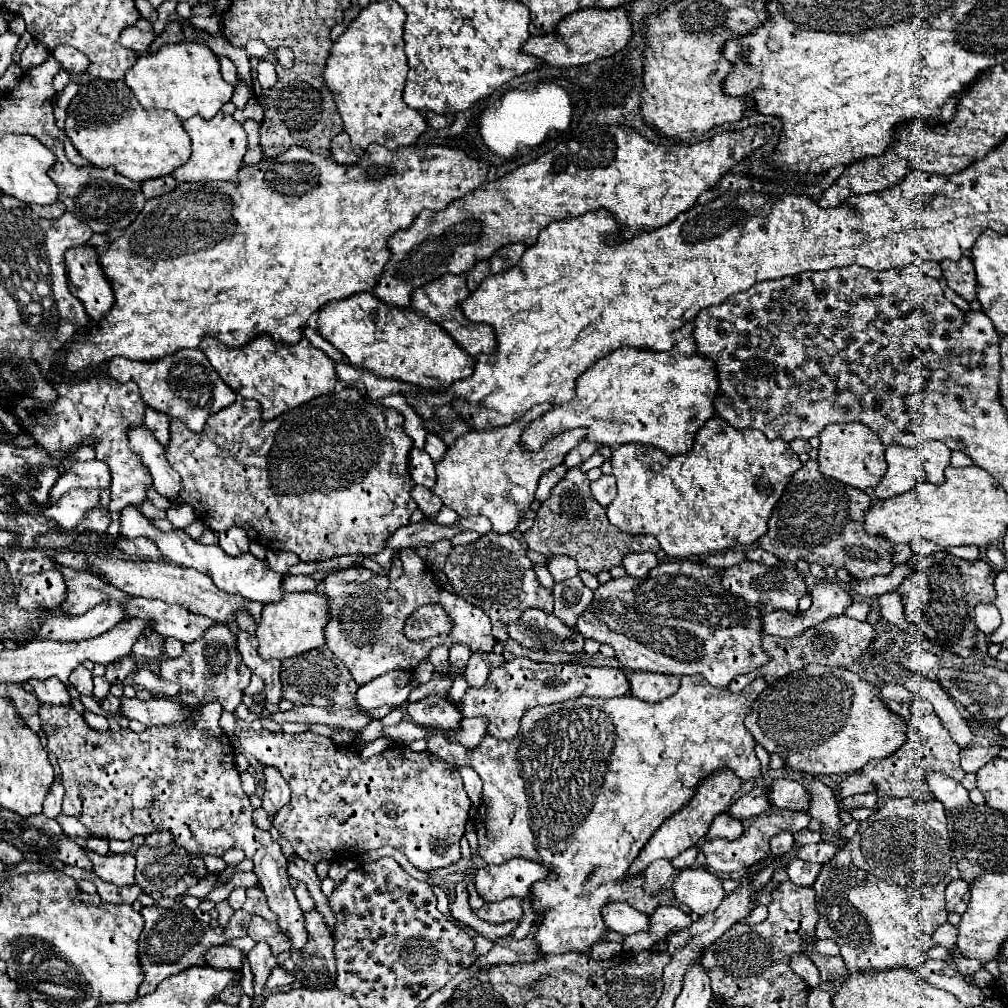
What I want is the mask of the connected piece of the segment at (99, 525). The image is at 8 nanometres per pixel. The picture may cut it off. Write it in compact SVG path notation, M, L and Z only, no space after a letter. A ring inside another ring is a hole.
M97 505L97 507L87 515L87 519L85 519L77 529L75 529L75 533L77 533L77 531L85 531L85 529L93 529L93 531L107 531L109 523L111 523L111 517L109 517L107 513L103 513L103 511L101 511L101 507Z

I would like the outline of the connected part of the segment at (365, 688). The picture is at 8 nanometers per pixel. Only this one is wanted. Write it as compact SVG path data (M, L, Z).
M389 671L387 675L379 675L379 679L361 685L355 701L363 711L371 711L383 705L399 707L407 703L407 697L415 685L417 681L413 671Z

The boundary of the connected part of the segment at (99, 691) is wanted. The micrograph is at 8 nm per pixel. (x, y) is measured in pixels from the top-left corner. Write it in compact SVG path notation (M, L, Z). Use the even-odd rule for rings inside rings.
M93 677L93 683L95 683L95 689L93 689L95 699L103 699L105 695L109 695L111 683L109 683L105 677Z

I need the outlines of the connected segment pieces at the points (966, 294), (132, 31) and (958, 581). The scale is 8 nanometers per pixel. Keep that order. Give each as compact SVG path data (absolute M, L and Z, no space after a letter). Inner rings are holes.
M941 261L941 269L943 277L947 279L947 285L955 293L959 293L967 301L975 299L975 287L977 287L975 271L963 271L955 261Z
M139 17L135 25L125 27L121 31L121 39L119 41L121 41L123 47L129 47L129 49L133 49L137 53L145 53L153 39L155 39L155 33L153 33L151 23L147 19Z
M947 551L933 555L911 555L907 561L909 575L899 585L899 595L903 599L905 617L909 617L925 637L941 643L961 657L973 653L973 633L977 631L971 621L973 607L981 601L995 599L995 573L993 567L983 561L965 561Z

